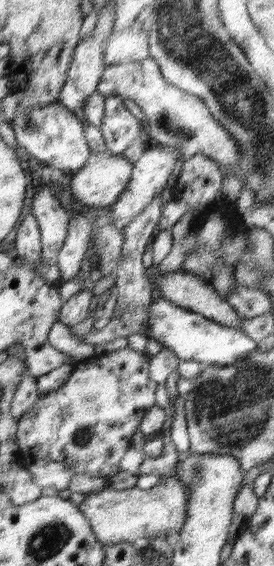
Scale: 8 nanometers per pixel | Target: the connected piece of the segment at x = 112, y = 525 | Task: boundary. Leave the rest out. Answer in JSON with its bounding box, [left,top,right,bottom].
[77,465,189,545]

